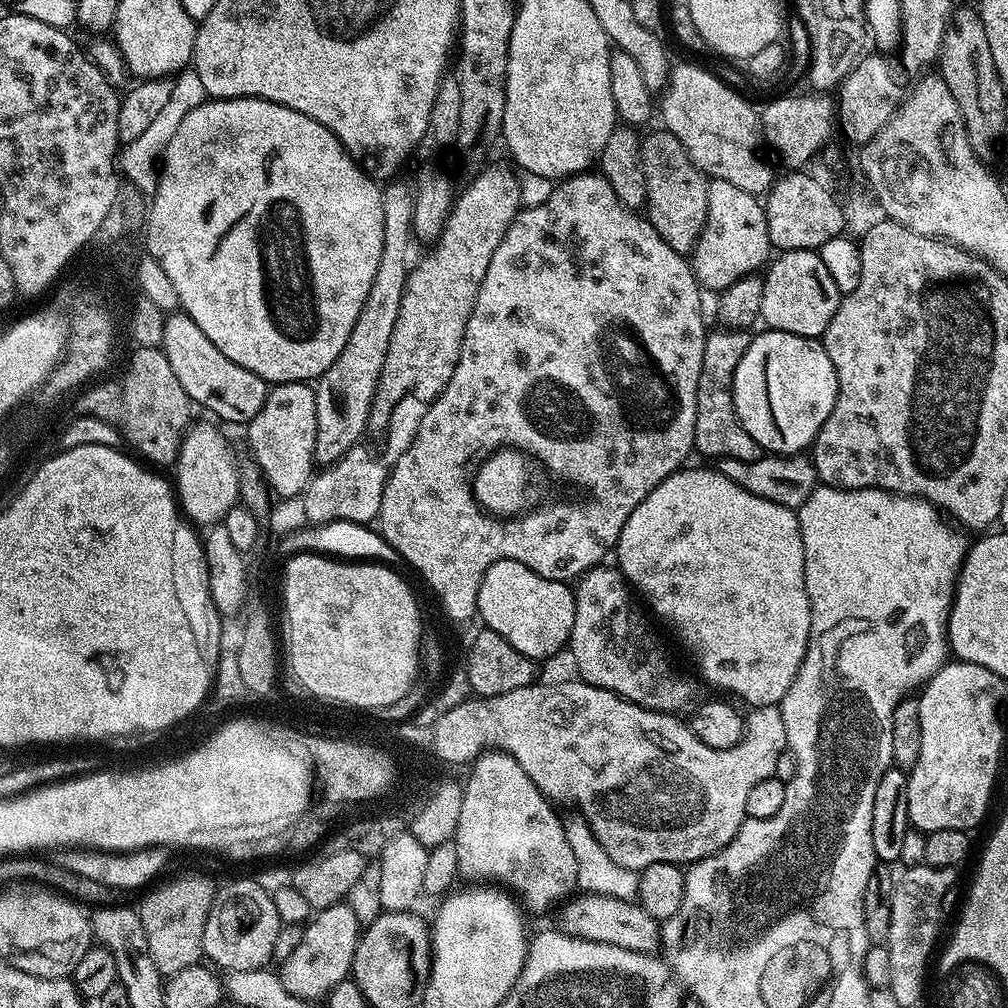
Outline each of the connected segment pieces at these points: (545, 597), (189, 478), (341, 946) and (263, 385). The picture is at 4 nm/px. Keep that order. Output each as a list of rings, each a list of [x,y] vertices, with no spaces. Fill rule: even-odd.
[[[499,560],[490,566],[490,570],[486,570],[476,603],[479,619],[484,619],[482,622],[484,628],[502,634],[502,638],[506,638],[506,642],[510,642],[514,650],[526,654],[537,662],[550,659],[555,652],[565,651],[574,626],[575,609],[575,591],[565,581],[542,578],[542,574],[534,574],[534,570],[530,570],[528,564],[513,560]]]
[[[193,423],[184,434],[184,441],[174,465],[176,480],[174,492],[183,515],[193,525],[219,525],[224,515],[232,509],[240,499],[240,470],[238,459],[232,453],[226,437],[220,433],[221,425]]]
[[[341,902],[329,908],[319,909],[303,925],[302,942],[294,949],[294,954],[279,965],[282,986],[294,994],[294,998],[302,998],[313,1002],[323,1001],[338,982],[349,979],[356,953],[356,944],[360,940],[362,926],[358,918],[354,918],[354,910],[350,910],[347,902]]]
[[[176,310],[164,321],[164,333],[162,334],[162,351],[166,362],[170,362],[170,370],[178,378],[182,390],[186,390],[193,405],[205,408],[213,412],[215,419],[220,422],[229,420],[232,424],[247,426],[262,410],[262,406],[268,397],[269,381],[263,380],[258,374],[246,370],[246,366],[238,366],[202,334],[198,322],[194,322],[185,316],[183,311]]]

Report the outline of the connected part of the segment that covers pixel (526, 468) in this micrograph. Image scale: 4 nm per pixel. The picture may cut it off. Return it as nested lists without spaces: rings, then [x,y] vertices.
[[[505,446],[491,452],[480,463],[480,468],[472,478],[472,493],[484,511],[497,518],[516,518],[531,512],[545,499],[548,480],[543,467],[537,464],[527,452],[515,446]]]

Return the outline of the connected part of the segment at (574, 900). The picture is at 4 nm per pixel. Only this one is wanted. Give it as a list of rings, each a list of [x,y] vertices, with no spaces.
[[[588,890],[583,894],[573,895],[559,905],[559,931],[565,932],[568,936],[581,936],[582,939],[590,942],[622,946],[622,950],[632,950],[633,952],[652,954],[656,952],[655,948],[661,947],[661,921],[650,918],[650,914],[646,914],[646,910],[642,910],[639,902],[633,902],[631,899],[628,901],[628,898],[619,898],[611,894],[602,896],[596,891]]]

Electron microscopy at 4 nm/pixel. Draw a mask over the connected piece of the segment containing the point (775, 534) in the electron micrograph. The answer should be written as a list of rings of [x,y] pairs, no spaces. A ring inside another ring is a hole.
[[[685,466],[680,471],[670,474],[626,518],[626,526],[622,526],[622,534],[614,549],[614,560],[624,579],[652,607],[651,615],[665,620],[676,631],[676,636],[692,651],[696,664],[700,667],[700,676],[712,688],[721,688],[721,693],[733,697],[745,696],[752,702],[779,702],[790,690],[790,682],[798,674],[808,649],[810,638],[810,598],[806,594],[806,578],[804,577],[804,551],[802,550],[802,534],[800,518],[793,509],[778,506],[778,502],[770,502],[766,498],[758,498],[758,494],[750,494],[738,486],[738,482],[730,482],[724,474],[710,468],[691,468]]]

